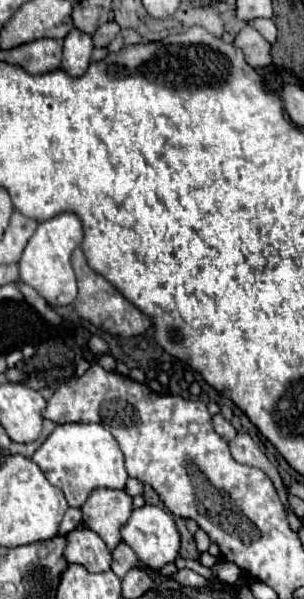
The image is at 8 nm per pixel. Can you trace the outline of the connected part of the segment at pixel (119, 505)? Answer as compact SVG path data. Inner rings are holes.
M97 488L81 506L83 526L97 532L113 550L121 542L121 526L133 512L133 498L125 490Z

